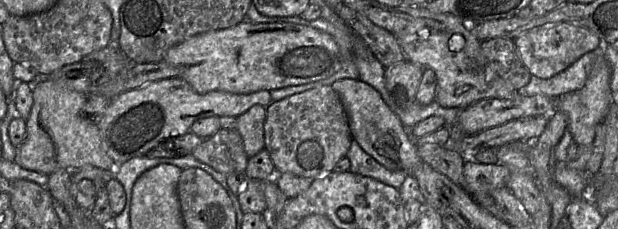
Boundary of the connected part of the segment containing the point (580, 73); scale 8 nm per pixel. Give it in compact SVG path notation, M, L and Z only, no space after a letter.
M592 51L580 57L562 72L548 79L531 75L529 83L518 90L520 95L544 95L557 99L584 87L599 51Z

